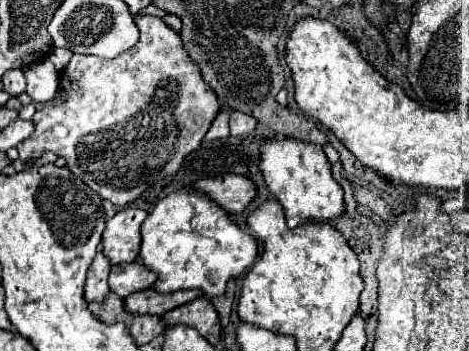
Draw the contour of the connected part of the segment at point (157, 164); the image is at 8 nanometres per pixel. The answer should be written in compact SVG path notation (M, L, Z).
M136 16L134 22L140 30L140 40L132 50L112 60L72 54L68 66L60 72L58 84L58 92L64 92L66 100L60 104L56 104L56 98L46 102L32 118L34 132L16 146L22 162L36 162L44 152L62 156L76 178L116 206L132 204L156 182L176 174L186 156L198 148L220 112L216 94L208 88L200 70L190 60L180 34L156 16Z

